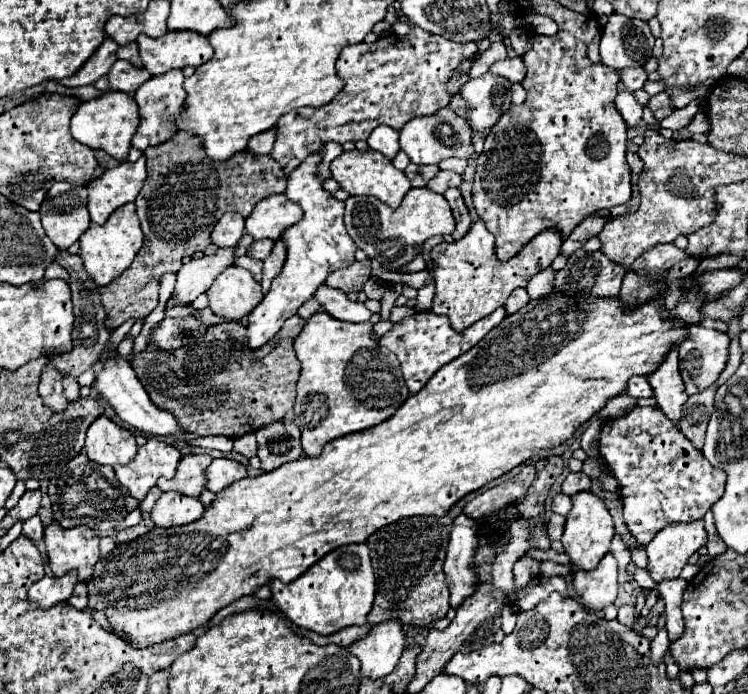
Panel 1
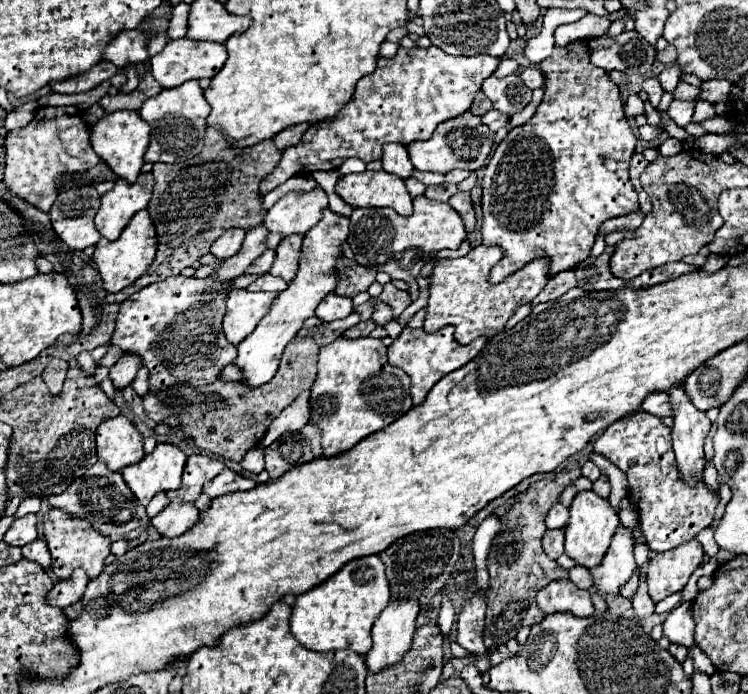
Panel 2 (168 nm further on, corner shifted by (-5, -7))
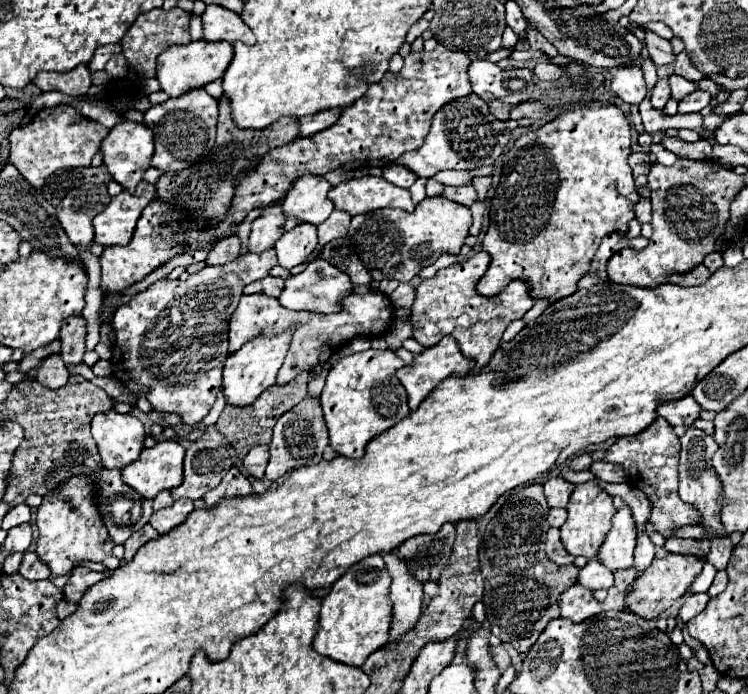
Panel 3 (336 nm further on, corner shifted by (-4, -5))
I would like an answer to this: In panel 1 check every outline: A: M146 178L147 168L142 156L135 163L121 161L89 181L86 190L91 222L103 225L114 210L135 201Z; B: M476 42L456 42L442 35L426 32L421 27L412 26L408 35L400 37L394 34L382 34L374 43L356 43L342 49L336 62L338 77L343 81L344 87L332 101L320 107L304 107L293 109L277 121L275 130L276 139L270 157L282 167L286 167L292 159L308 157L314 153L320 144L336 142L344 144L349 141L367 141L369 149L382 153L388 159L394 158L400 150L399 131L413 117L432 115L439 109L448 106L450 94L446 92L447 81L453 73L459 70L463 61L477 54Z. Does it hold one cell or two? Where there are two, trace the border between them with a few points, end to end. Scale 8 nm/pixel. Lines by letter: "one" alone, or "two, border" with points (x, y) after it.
A: one
B: two, border (398, 131), (387, 124), (380, 123), (371, 131), (366, 140)

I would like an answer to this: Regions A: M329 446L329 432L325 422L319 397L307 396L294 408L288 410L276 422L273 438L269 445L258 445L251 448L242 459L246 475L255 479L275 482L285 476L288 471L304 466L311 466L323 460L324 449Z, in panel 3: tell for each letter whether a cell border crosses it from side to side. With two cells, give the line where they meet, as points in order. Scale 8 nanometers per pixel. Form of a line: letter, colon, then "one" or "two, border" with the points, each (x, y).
A: two, border (269, 445), (268, 461), (264, 469), (265, 477)

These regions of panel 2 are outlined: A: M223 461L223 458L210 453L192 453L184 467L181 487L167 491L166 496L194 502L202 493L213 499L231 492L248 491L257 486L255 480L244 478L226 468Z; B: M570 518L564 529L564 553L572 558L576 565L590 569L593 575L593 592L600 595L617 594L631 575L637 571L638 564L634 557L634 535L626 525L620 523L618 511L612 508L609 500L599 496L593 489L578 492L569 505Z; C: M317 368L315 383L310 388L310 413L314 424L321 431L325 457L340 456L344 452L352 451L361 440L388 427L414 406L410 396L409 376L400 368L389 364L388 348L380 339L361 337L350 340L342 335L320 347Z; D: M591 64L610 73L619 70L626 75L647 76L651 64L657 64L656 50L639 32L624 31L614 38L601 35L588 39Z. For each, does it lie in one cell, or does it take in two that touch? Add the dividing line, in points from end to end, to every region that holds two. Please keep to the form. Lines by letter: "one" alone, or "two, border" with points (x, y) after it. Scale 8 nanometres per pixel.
A: two, border (225, 466), (202, 487), (202, 492)
B: two, border (619, 522), (602, 558), (593, 567), (589, 568)
C: one
D: one

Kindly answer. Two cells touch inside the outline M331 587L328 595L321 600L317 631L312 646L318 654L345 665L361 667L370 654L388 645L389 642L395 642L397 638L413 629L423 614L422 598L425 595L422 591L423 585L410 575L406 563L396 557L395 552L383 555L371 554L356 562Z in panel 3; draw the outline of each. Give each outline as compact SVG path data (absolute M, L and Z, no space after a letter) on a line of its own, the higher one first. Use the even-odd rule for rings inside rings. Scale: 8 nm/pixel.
M395 552L382 555L391 577L389 600L391 603L391 624L388 631L389 642L404 636L413 629L415 623L423 614L424 592L422 583L413 578L406 563L396 557Z
M371 554L353 564L321 600L317 631L312 646L318 654L349 666L361 667L366 658L389 643L391 577L380 554Z

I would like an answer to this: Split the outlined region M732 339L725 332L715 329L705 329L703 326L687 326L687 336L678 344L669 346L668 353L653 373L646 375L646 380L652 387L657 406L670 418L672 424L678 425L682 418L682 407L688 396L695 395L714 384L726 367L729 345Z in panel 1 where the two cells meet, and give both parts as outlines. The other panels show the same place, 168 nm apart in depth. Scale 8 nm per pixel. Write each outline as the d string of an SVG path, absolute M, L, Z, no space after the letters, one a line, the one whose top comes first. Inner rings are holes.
M687 326L687 336L678 344L679 371L685 383L688 396L695 395L714 384L726 367L729 345L732 339L725 332L715 329L705 329L703 326Z
M678 345L669 346L668 353L653 373L646 375L646 380L652 387L657 406L670 418L672 424L678 425L682 418L682 407L688 400L685 383L679 371Z

